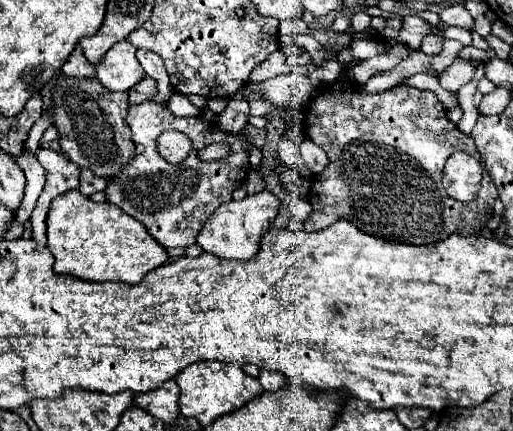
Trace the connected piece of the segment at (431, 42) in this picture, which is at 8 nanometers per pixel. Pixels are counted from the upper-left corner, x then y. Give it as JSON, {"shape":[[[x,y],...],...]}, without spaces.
{"shape":[[[429,35],[427,39],[423,39],[421,43],[421,51],[427,55],[427,57],[435,57],[441,53],[441,47],[443,47],[443,39],[439,35]]]}

